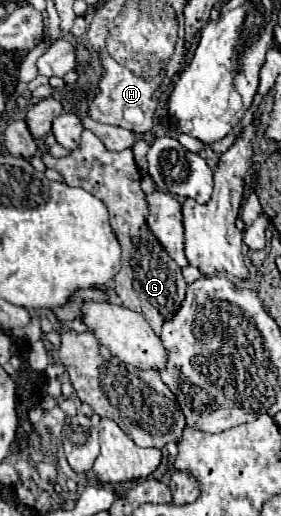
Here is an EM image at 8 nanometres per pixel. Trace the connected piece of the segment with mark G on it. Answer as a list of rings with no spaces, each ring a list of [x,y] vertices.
[[[84,131],[78,149],[74,149],[68,157],[56,159],[50,153],[42,155],[46,167],[62,173],[64,183],[72,187],[80,187],[100,197],[102,203],[110,211],[110,225],[118,237],[122,247],[122,269],[114,277],[114,291],[122,299],[124,307],[142,313],[150,323],[156,335],[162,333],[162,325],[174,317],[186,297],[186,281],[182,277],[176,261],[164,251],[156,235],[150,231],[146,223],[148,201],[140,187],[140,173],[134,163],[132,149],[124,149],[120,153],[108,151],[102,141],[92,133]]]

